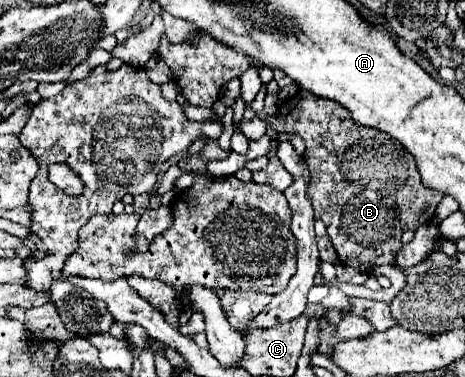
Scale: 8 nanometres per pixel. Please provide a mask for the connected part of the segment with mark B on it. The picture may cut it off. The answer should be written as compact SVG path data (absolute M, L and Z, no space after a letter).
M300 89L296 97L280 105L276 115L268 117L268 123L276 133L298 135L304 139L304 159L312 175L308 195L314 205L314 217L324 221L338 259L344 265L356 267L358 271L368 271L370 265L390 265L402 247L402 233L416 231L420 225L432 221L436 205L444 195L424 187L420 177L404 177L404 171L398 171L398 163L380 163L380 131L356 125L350 113L338 101L322 99Z

